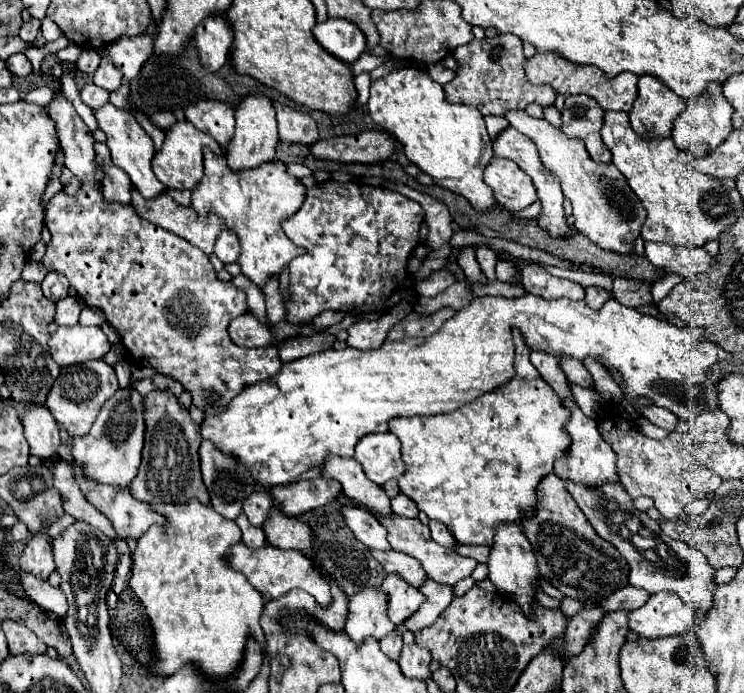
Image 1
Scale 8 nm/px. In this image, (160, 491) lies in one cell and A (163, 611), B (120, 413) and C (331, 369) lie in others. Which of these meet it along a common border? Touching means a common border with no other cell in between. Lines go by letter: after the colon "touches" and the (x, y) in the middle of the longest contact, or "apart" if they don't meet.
A: touches (182, 502)
B: touches (143, 441)
C: touches (199, 432)

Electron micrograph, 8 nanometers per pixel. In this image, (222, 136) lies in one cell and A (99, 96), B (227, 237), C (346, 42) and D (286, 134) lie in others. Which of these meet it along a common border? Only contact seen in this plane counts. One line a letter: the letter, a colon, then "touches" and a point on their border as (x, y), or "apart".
A: apart
B: apart
C: apart
D: apart

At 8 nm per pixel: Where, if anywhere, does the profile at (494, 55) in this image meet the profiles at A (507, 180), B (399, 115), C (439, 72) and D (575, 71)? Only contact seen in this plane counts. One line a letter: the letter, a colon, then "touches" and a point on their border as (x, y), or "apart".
A: apart
B: touches (460, 103)
C: touches (451, 80)
D: touches (534, 83)

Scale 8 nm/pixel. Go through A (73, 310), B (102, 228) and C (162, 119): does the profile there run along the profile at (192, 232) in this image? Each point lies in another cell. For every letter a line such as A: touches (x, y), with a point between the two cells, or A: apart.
A: apart
B: touches (168, 231)
C: apart

